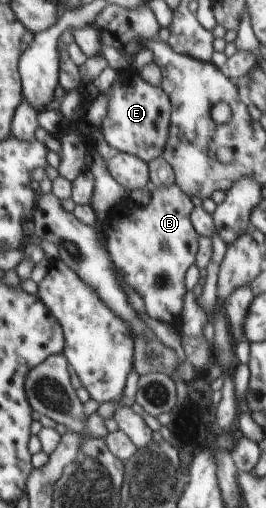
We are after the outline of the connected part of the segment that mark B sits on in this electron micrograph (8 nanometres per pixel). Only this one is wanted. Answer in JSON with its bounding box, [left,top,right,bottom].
[102,185,200,328]

